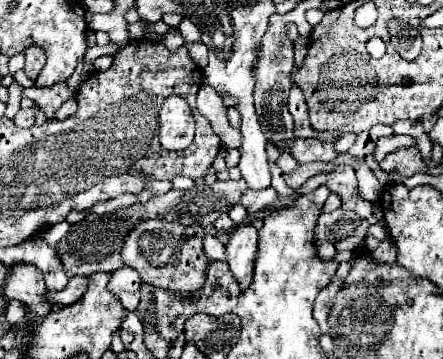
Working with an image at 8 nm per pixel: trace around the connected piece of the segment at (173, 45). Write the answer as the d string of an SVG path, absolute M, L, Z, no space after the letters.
M178 31L166 33L166 35L164 35L164 45L166 45L170 51L176 51L178 47L184 45L184 37L182 37Z

